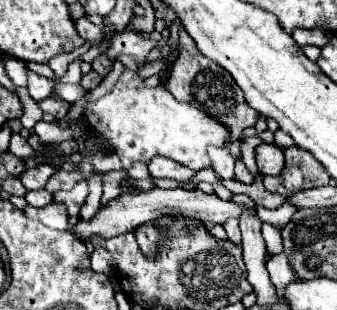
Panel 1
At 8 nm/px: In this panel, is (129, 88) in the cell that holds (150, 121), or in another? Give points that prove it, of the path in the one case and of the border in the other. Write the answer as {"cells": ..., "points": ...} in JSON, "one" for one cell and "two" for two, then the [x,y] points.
{"cells":"one","points":[[140,106]]}

